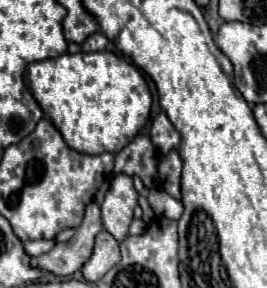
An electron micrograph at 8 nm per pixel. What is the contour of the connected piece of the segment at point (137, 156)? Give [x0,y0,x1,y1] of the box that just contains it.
[114,134,158,188]

